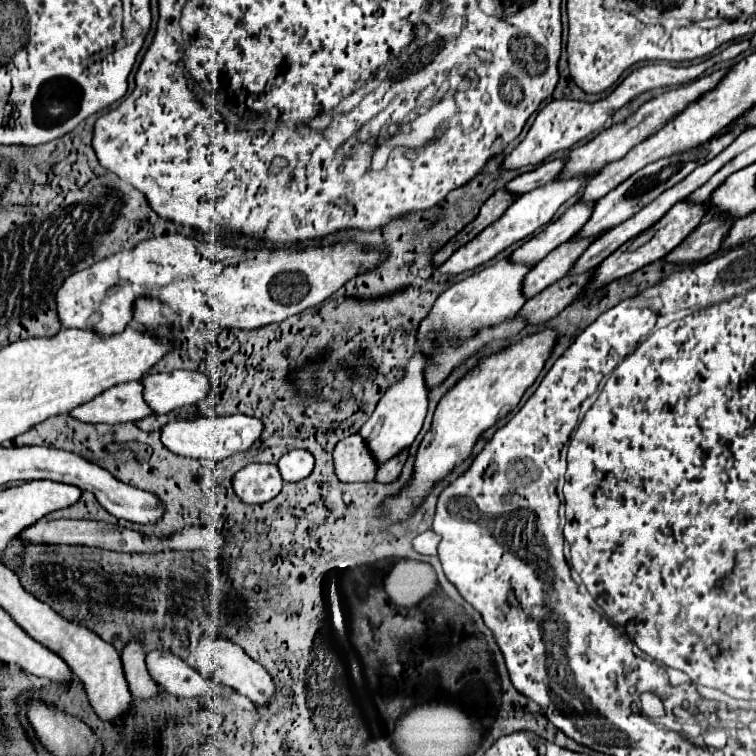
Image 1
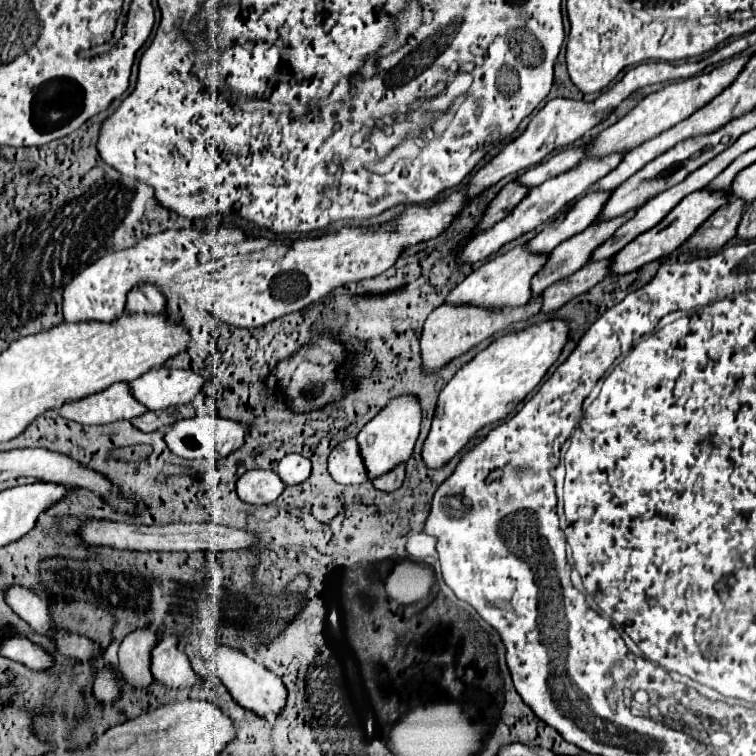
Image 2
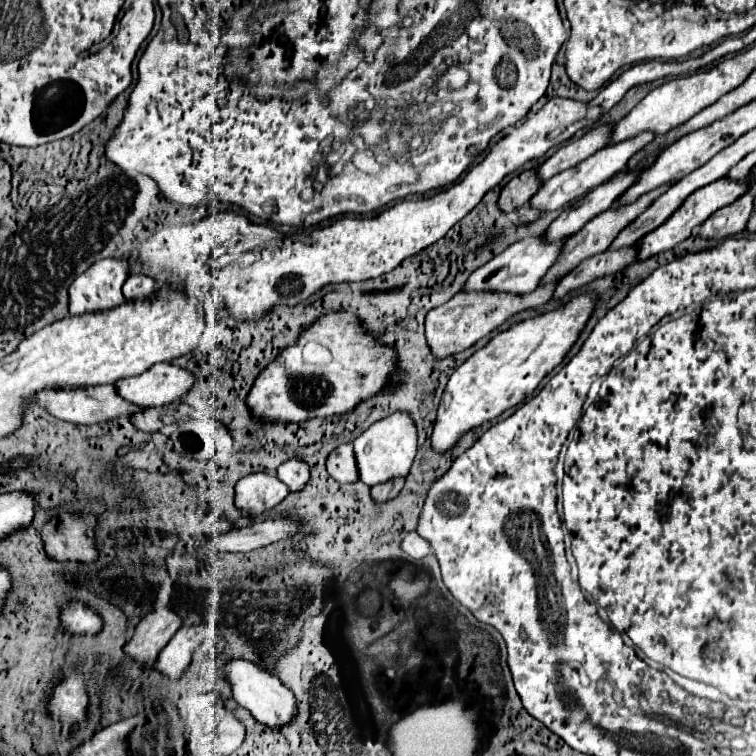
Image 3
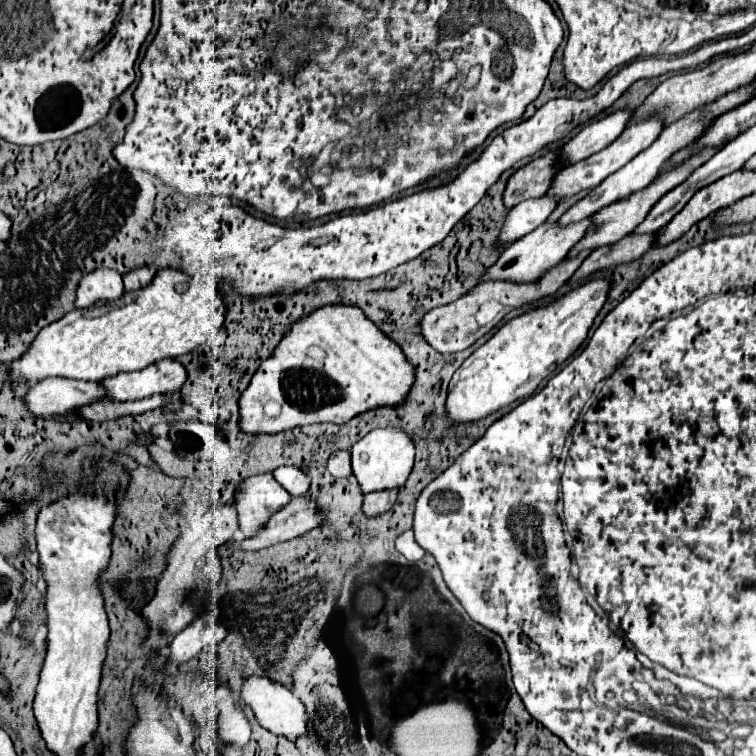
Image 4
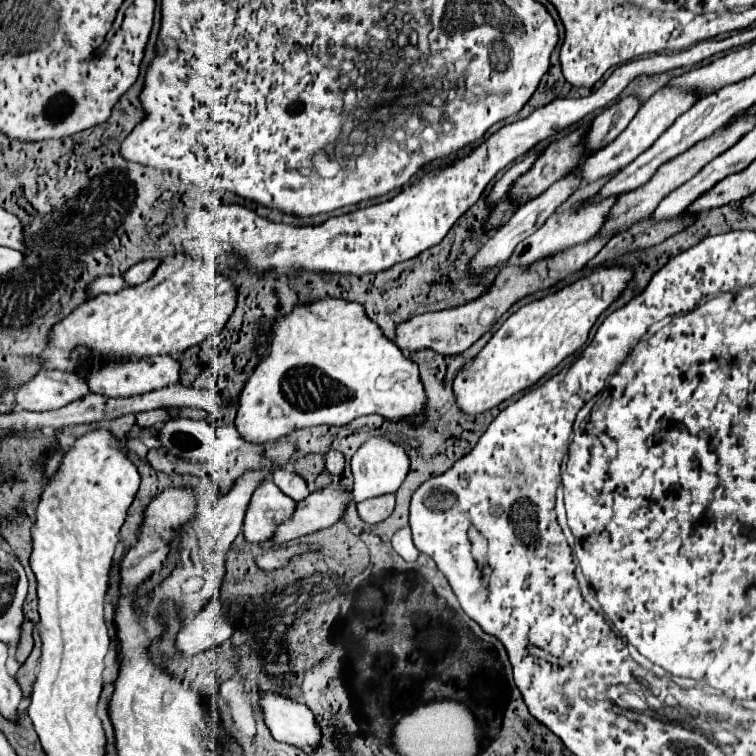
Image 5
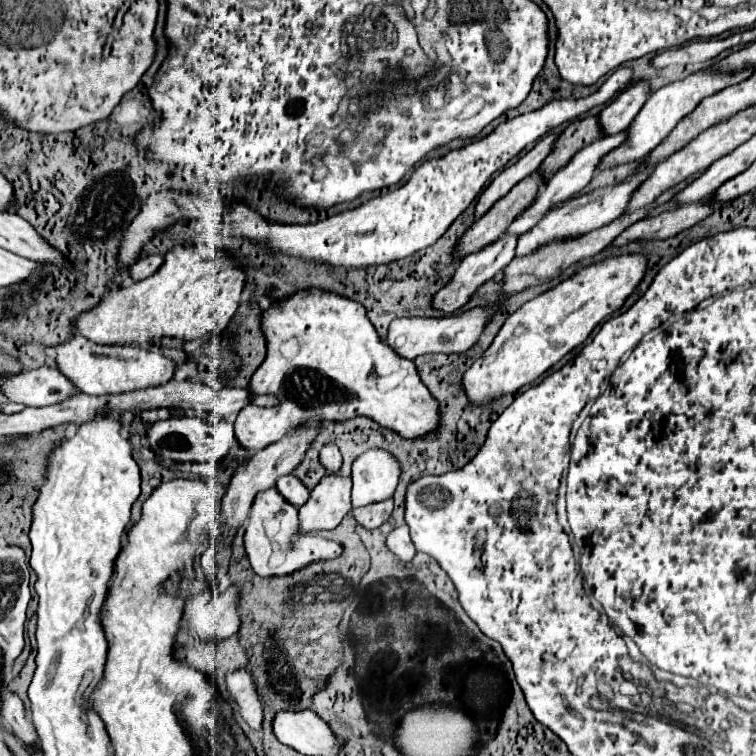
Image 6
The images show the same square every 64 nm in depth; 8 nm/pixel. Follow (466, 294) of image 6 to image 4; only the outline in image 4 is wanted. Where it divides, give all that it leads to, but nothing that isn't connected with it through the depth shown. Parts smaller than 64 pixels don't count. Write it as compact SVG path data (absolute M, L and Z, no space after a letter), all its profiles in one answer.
M544 196L544 198L520 202L518 206L510 208L506 216L506 224L504 224L504 234L500 236L500 250L508 248L508 244L526 236L534 228L538 228L550 216L556 204L558 204L556 198Z

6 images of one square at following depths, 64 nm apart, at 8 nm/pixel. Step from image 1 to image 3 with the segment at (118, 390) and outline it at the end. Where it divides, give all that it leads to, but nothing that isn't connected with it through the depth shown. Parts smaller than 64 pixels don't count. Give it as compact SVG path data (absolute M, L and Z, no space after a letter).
M114 384L100 386L100 388L84 388L84 392L44 392L44 396L40 396L40 400L36 402L58 420L66 420L72 424L100 424L100 422L122 418L122 416L132 416L142 410L140 406L124 400L118 394Z

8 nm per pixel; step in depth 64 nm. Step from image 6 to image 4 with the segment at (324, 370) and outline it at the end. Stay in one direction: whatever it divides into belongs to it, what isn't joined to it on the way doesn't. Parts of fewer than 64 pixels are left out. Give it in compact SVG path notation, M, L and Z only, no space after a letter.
M324 306L312 316L292 326L292 332L276 346L276 352L264 360L252 376L250 386L240 396L240 426L244 432L282 432L296 426L334 422L344 424L360 412L378 406L396 406L404 402L412 386L414 372L404 360L400 346L388 340L356 306Z

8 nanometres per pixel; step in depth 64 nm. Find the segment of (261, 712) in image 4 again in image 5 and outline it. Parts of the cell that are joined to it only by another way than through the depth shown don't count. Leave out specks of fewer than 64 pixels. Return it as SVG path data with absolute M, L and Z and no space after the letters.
M262 692L258 708L270 734L298 748L316 748L320 730L306 704L300 704L280 692Z

